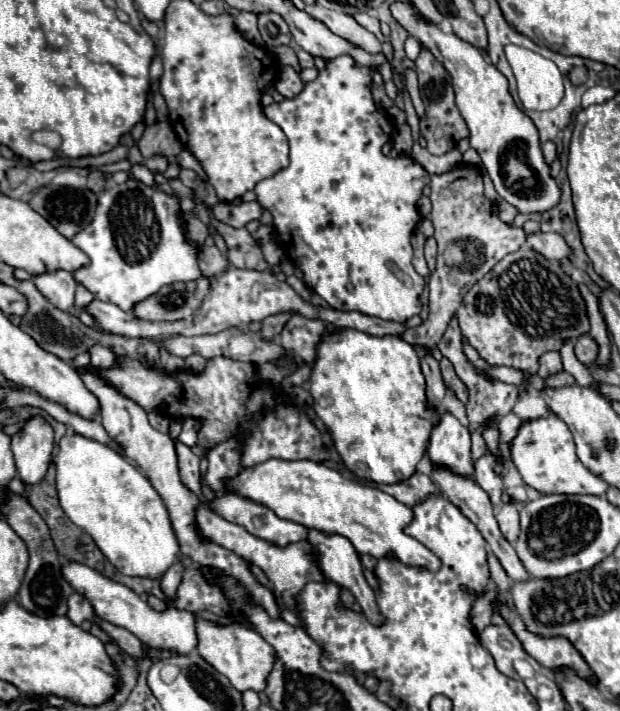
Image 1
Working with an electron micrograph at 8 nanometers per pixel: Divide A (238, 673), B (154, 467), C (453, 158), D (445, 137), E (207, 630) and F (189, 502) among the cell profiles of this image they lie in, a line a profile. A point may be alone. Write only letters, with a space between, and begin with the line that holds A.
A E
B F
C
D

